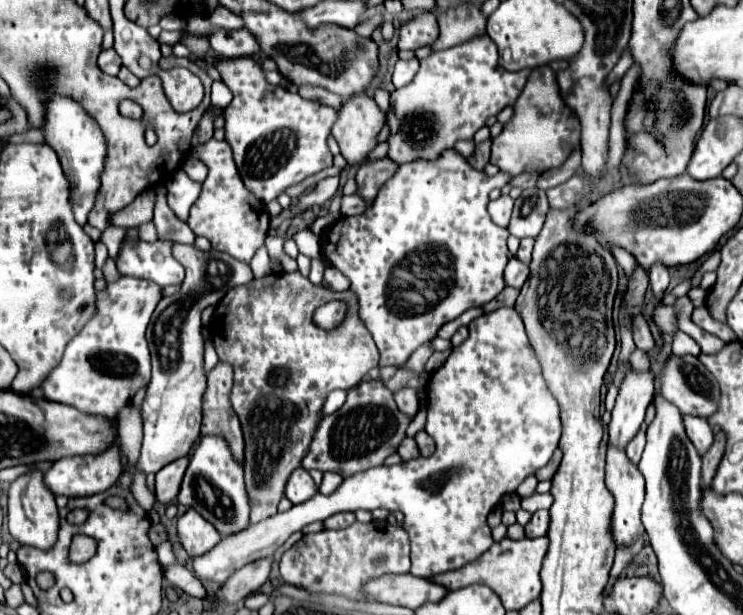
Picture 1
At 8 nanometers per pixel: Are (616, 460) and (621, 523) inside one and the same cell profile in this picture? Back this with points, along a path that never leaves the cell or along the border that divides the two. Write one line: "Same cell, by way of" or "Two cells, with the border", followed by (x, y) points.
Same cell, by way of (618, 484)

